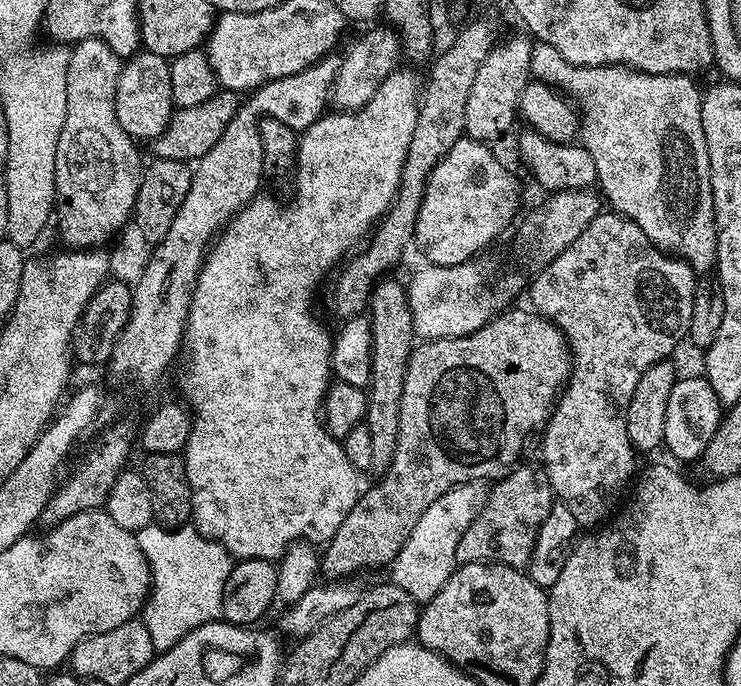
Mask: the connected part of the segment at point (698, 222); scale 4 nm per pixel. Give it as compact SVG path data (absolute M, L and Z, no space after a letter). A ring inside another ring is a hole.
M539 42L533 43L532 46L532 76L574 101L575 107L578 109L578 140L590 154L590 158L594 158L596 184L607 207L635 222L638 230L642 230L642 234L646 234L646 238L653 240L663 252L684 260L692 267L693 272L704 274L703 272L707 268L709 271L716 263L716 219L714 218L714 194L710 186L710 154L706 150L706 138L702 134L702 106L700 105L702 92L701 89L696 89L696 84L692 81L695 79L682 72L646 74L639 72L637 68L627 68L624 64L603 64L602 66L576 68L570 62L566 62L566 58L562 58L562 54L558 54L558 50Z

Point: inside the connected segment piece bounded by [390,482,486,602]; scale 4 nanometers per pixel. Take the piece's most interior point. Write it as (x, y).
(427, 560)

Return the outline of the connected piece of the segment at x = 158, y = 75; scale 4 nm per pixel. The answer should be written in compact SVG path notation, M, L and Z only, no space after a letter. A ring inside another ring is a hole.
M140 50L121 67L116 87L116 113L122 130L137 142L151 142L166 130L174 111L170 90L169 61L165 57Z

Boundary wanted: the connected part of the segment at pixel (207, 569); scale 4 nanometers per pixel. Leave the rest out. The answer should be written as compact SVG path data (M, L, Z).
M153 522L135 533L138 546L148 563L148 569L152 572L152 586L148 590L148 598L144 601L142 619L146 630L150 634L150 642L157 653L170 650L190 630L194 630L203 624L209 624L212 620L220 620L222 610L222 590L226 586L226 578L230 578L230 570L234 563L233 557L218 542L208 540L197 532L195 527L167 529Z

